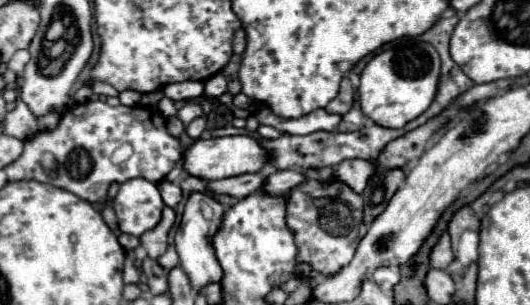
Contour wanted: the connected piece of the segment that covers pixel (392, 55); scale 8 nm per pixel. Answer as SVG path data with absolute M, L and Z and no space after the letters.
M401 39L391 49L377 53L363 69L359 83L361 111L377 125L399 129L419 117L435 99L441 61L431 43L421 39Z

